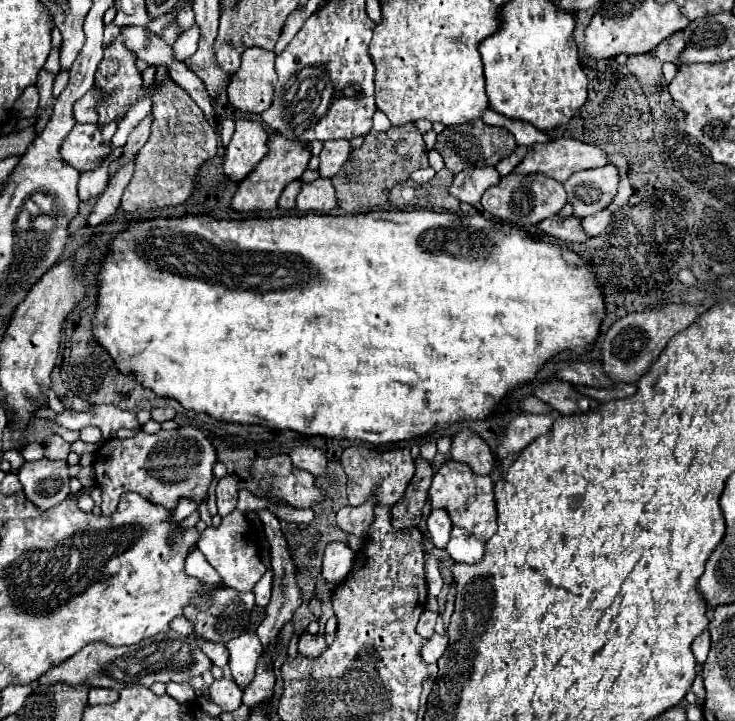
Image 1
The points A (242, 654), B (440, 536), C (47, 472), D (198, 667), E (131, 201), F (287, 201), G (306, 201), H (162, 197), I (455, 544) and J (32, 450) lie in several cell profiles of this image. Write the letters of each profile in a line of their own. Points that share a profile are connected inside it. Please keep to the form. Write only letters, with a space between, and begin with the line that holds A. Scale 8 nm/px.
A
B
C
D
E H
F
G
I
J

